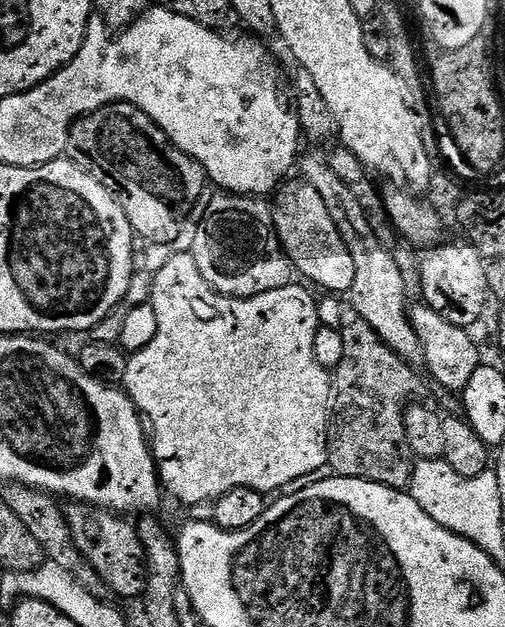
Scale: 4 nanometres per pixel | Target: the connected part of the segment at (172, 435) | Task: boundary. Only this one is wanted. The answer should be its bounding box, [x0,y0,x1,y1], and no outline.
[122,251,332,504]

